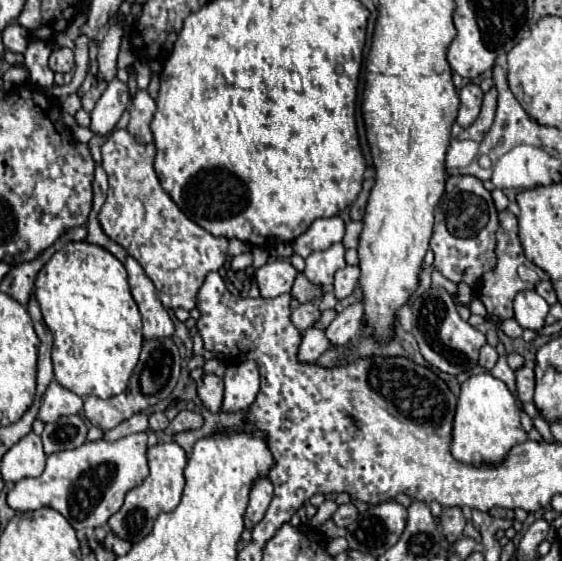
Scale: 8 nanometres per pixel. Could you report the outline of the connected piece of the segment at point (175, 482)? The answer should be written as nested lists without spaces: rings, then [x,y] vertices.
[[[157,442],[155,446],[147,448],[147,460],[149,460],[149,476],[143,480],[141,486],[135,486],[133,490],[127,492],[125,504],[121,506],[121,510],[109,518],[111,530],[119,538],[129,540],[131,544],[141,542],[153,530],[153,522],[161,512],[171,512],[177,508],[185,486],[183,470],[187,466],[187,454],[179,444]]]

